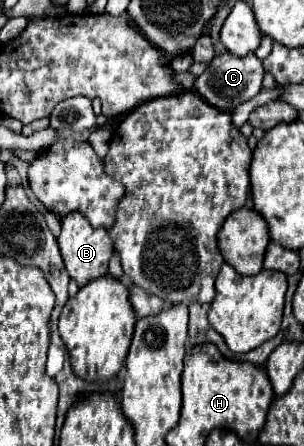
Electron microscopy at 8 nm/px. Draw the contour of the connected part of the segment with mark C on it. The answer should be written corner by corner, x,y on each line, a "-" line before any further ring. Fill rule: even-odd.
222,53
212,57
208,63
208,69
194,81
194,91
204,97
204,101
220,111
232,111
240,103
252,99
262,89
262,77
264,77
262,61
256,59
254,53
248,53
246,57
238,57
232,53

